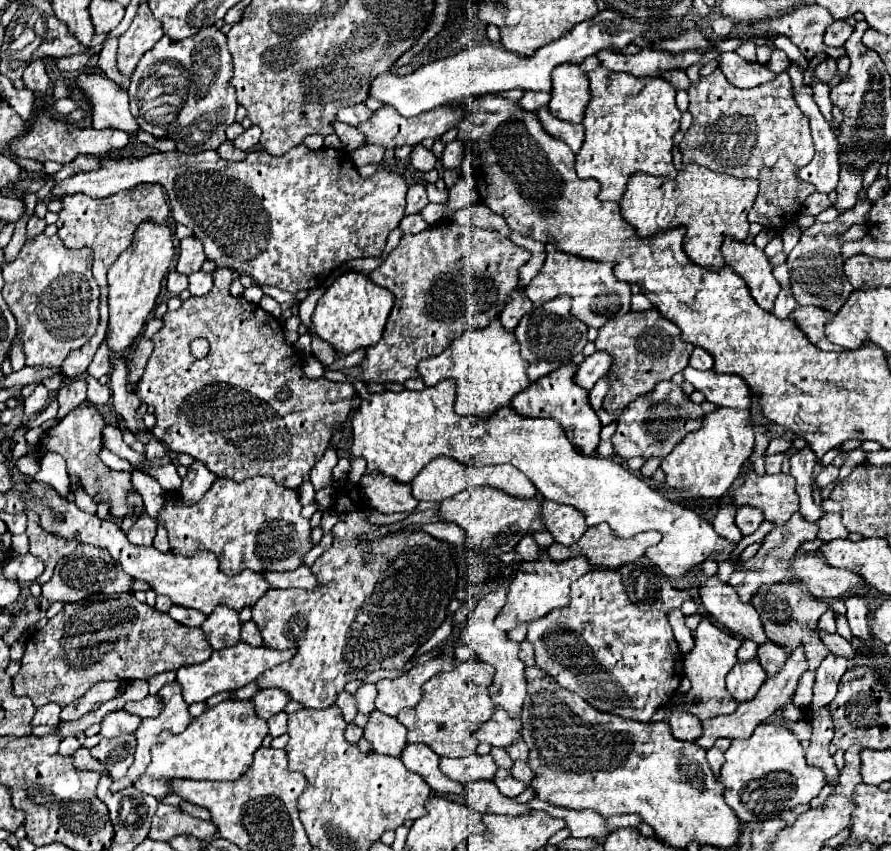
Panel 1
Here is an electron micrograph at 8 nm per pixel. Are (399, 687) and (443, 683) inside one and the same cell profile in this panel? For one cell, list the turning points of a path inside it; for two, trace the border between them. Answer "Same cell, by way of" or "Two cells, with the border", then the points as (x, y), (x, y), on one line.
Two cells, with the border (414, 706), (422, 699), (424, 684), (430, 678), (456, 668)

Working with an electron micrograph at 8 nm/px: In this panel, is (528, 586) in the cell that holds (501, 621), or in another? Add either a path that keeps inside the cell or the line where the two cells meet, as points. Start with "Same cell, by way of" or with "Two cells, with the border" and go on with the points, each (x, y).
Same cell, by way of (515, 605)

